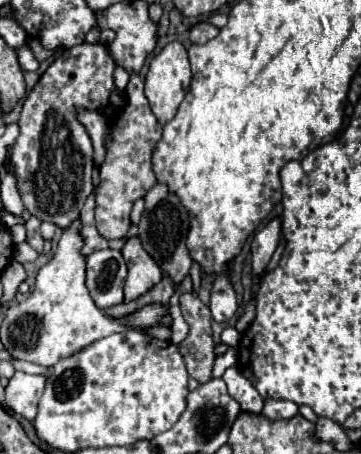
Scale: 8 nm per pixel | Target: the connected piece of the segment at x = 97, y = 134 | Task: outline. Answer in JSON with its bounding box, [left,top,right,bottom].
[78,110,108,168]

